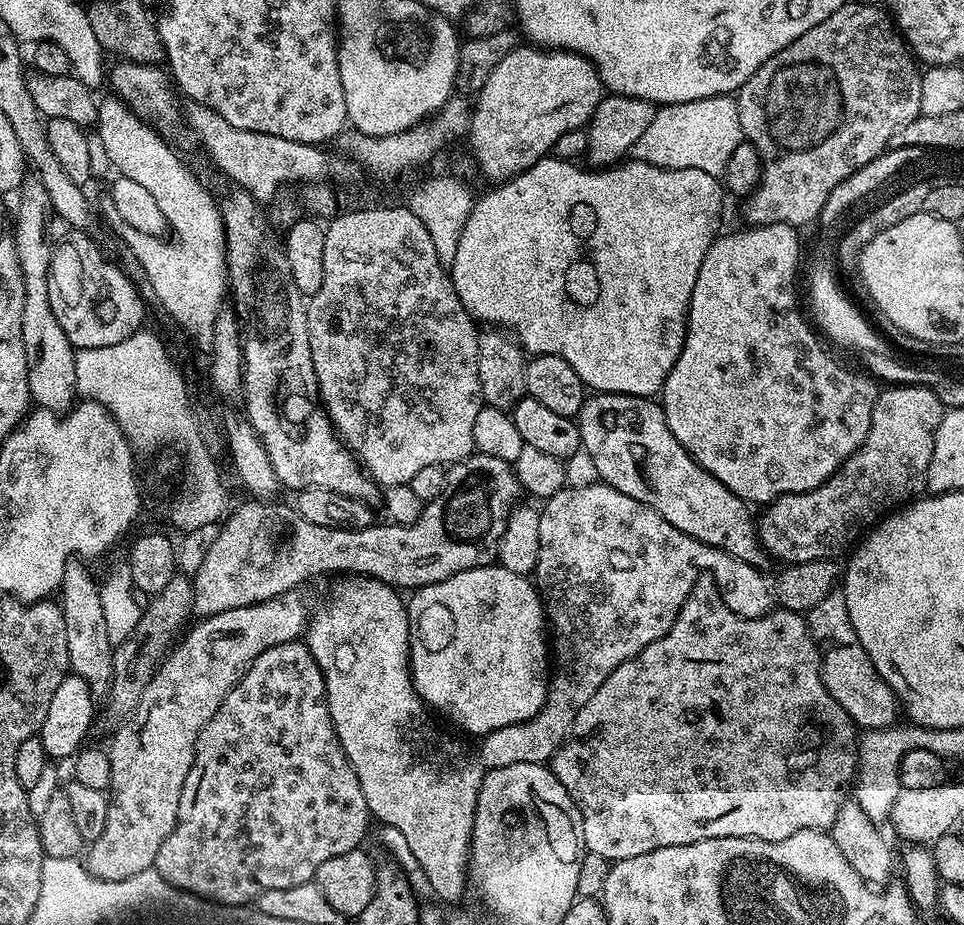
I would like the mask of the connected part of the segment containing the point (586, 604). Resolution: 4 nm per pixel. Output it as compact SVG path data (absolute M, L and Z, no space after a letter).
M603 482L595 483L580 484L577 488L566 486L558 494L547 497L543 501L544 508L541 507L539 509L538 562L534 573L534 583L540 593L540 599L544 602L546 624L550 629L548 697L542 706L542 710L538 710L538 714L534 718L530 718L526 722L518 722L514 726L502 726L500 730L494 730L490 734L486 734L479 741L478 755L485 769L505 768L515 764L547 765L551 761L552 755L559 750L560 745L568 739L578 710L582 710L582 706L586 706L586 702L590 702L590 698L598 690L598 686L602 686L602 682L606 682L606 678L610 678L610 674L614 674L614 670L618 670L618 666L622 666L622 662L626 662L630 658L634 658L642 650L646 650L646 646L650 646L650 642L662 638L662 634L666 634L666 630L670 630L670 626L674 626L674 622L678 618L678 610L682 610L682 602L686 602L686 594L690 594L690 586L694 586L694 582L700 572L709 572L716 580L716 585L720 587L720 597L724 599L726 606L730 606L730 610L734 610L734 614L738 614L742 618L758 618L773 611L774 592L770 587L770 580L763 576L765 573L761 569L755 568L753 564L736 560L733 556L728 556L725 552L720 551L720 549L710 547L709 544L698 542L693 536L682 534L682 530L670 526L670 522L666 522L666 518L662 518L662 514L658 514L650 506L646 506L642 502L638 502L618 490L614 490L608 484Z

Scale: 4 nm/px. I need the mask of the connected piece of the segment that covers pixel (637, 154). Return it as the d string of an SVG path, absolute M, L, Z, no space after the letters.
M731 95L711 96L694 102L665 104L657 107L654 122L641 134L630 156L650 166L674 170L706 170L706 174L723 177L726 162L734 154L734 146L744 140L738 122L738 106Z

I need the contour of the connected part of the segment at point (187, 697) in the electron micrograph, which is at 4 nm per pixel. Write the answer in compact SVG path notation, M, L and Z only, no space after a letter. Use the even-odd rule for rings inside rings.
M296 590L283 592L274 598L266 598L266 602L222 610L213 616L197 619L197 624L171 645L170 651L150 678L146 690L142 690L138 706L134 706L134 710L119 721L120 729L113 734L112 745L107 745L112 786L108 798L106 830L102 830L102 834L98 834L98 838L87 845L82 856L82 863L92 876L103 880L121 880L155 865L158 849L162 842L166 842L166 838L170 838L170 830L174 830L176 825L182 786L186 782L186 774L190 774L196 740L206 722L214 718L218 706L222 706L222 698L226 698L230 689L244 677L258 654L270 646L300 640L305 635L310 607L300 594Z

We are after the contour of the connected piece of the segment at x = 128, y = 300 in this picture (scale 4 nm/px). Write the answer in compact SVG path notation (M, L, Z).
M72 230L67 234L65 240L57 239L52 249L48 285L54 318L58 318L58 326L66 330L66 338L70 338L73 348L114 346L114 342L139 333L146 306L134 284L122 269L100 253L89 233Z

